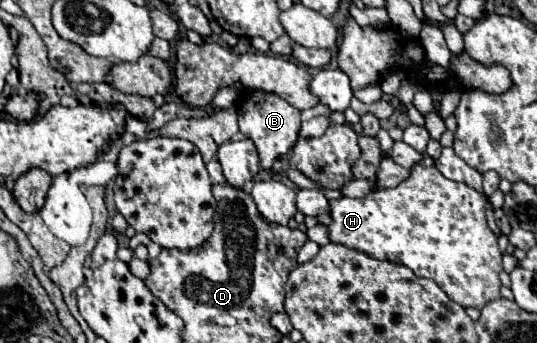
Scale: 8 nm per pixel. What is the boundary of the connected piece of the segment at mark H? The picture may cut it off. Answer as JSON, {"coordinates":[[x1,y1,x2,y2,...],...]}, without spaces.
{"coordinates":[[415,164,409,176,395,188,377,190,363,198,331,200,331,224,327,232,333,244,343,244,377,260,403,264,417,276,429,278,439,284,445,294,463,308,473,306,481,310,487,302,499,298,499,274,503,270,497,238,487,226,485,202,487,198,481,192,469,188,467,184,445,178,435,166,425,168,423,164]]}

